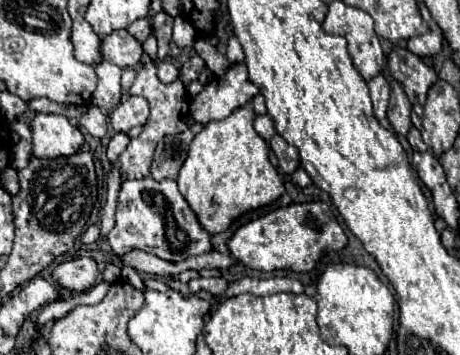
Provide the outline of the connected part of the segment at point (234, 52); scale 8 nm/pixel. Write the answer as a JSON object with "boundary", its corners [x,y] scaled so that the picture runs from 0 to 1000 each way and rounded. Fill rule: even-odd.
{"boundary":[[[502,101],[496,113],[491,158],[502,180],[530,175],[528,135],[511,101]]]}

